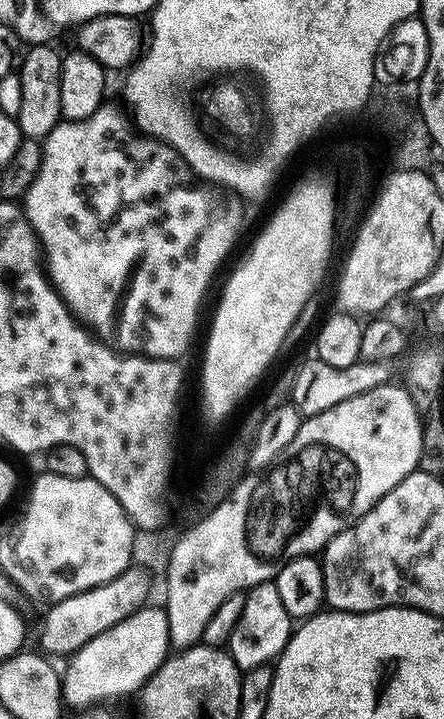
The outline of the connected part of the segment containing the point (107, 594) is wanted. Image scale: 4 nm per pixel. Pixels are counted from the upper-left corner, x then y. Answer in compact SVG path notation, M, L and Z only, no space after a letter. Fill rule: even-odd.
M129 566L120 576L115 576L108 584L100 584L97 588L74 594L65 600L55 601L52 608L44 616L44 625L40 628L40 644L45 653L53 657L71 657L86 642L90 642L98 634L110 630L118 622L122 622L130 613L145 607L148 599L148 580L139 567ZM146 599L146 600L144 600ZM56 655L56 656L55 656Z

